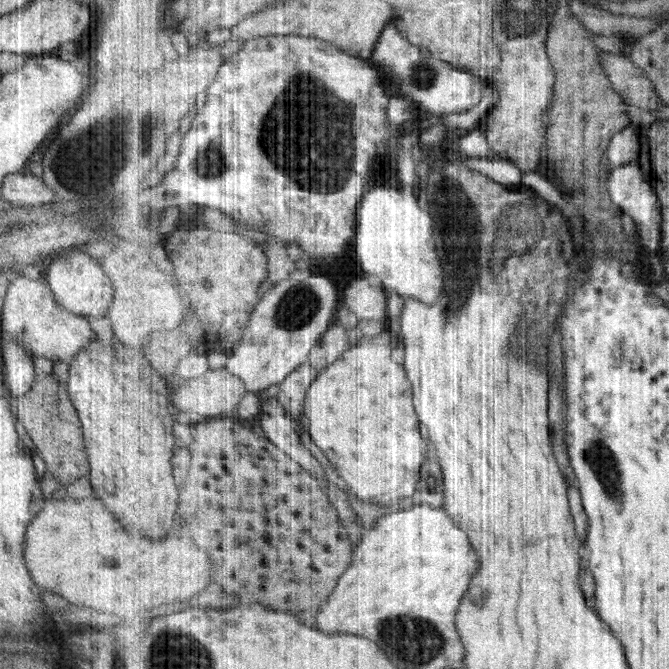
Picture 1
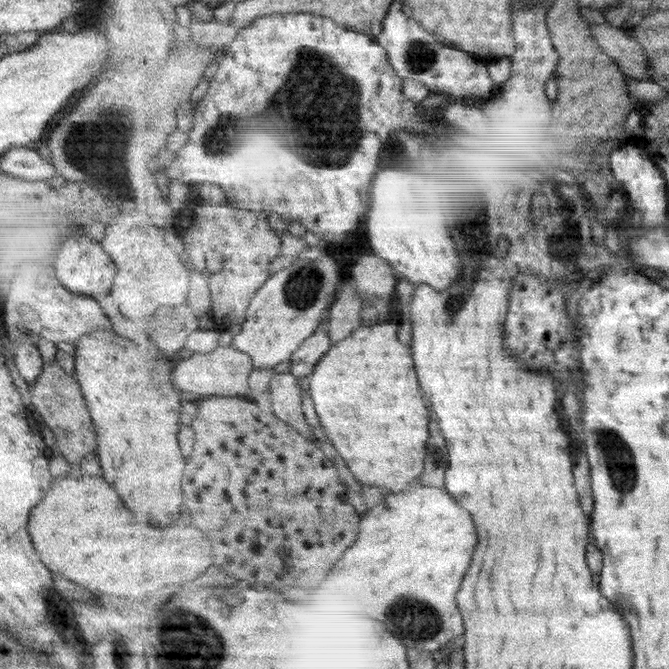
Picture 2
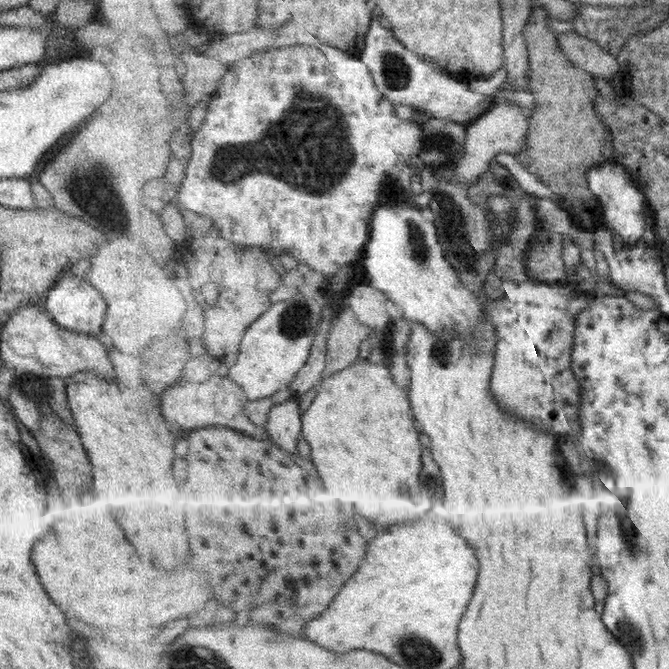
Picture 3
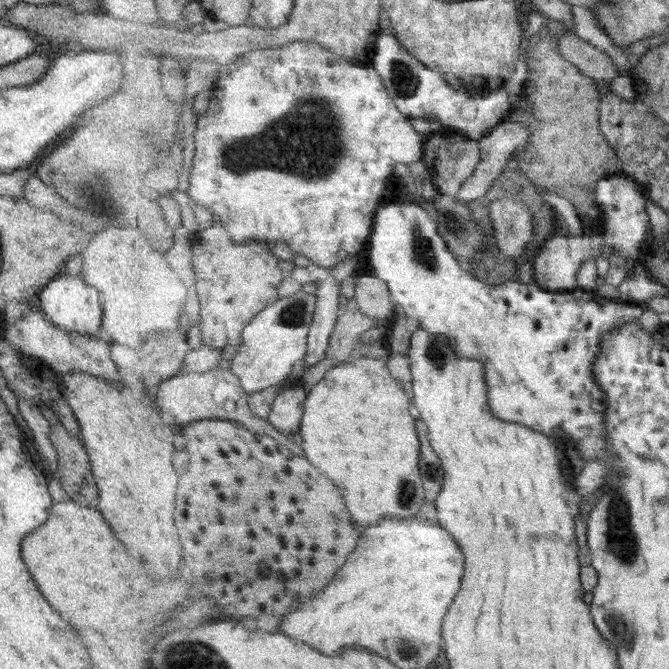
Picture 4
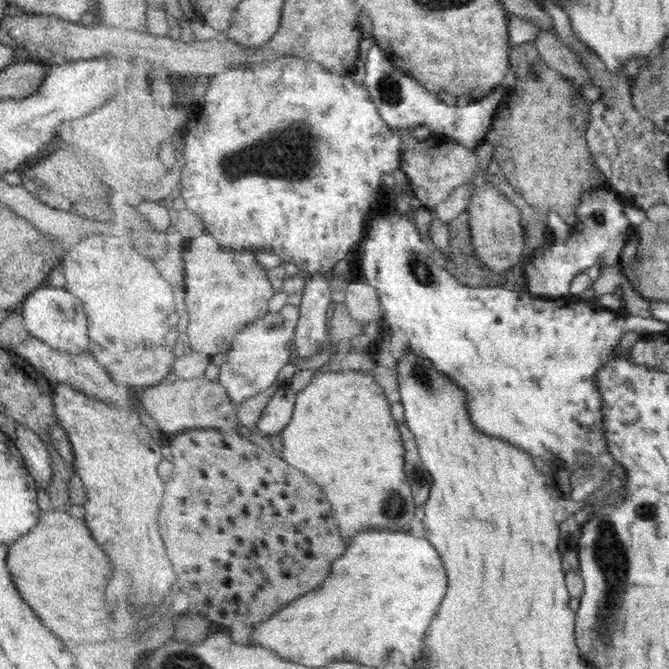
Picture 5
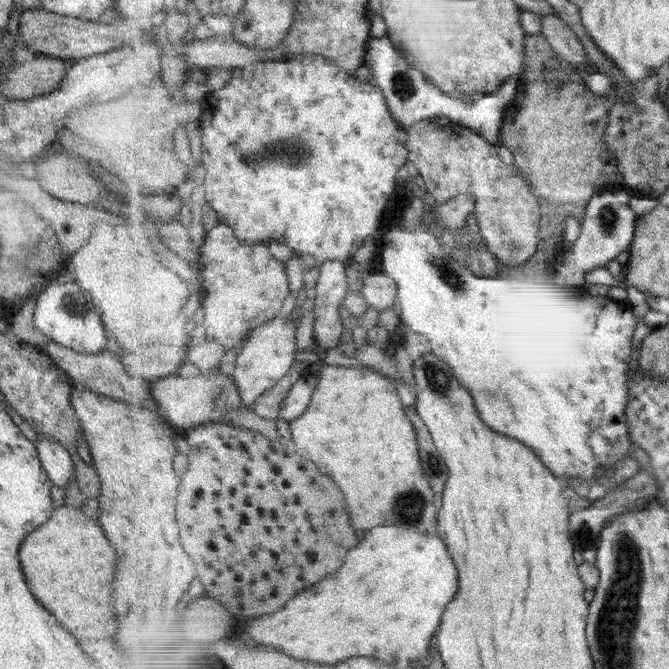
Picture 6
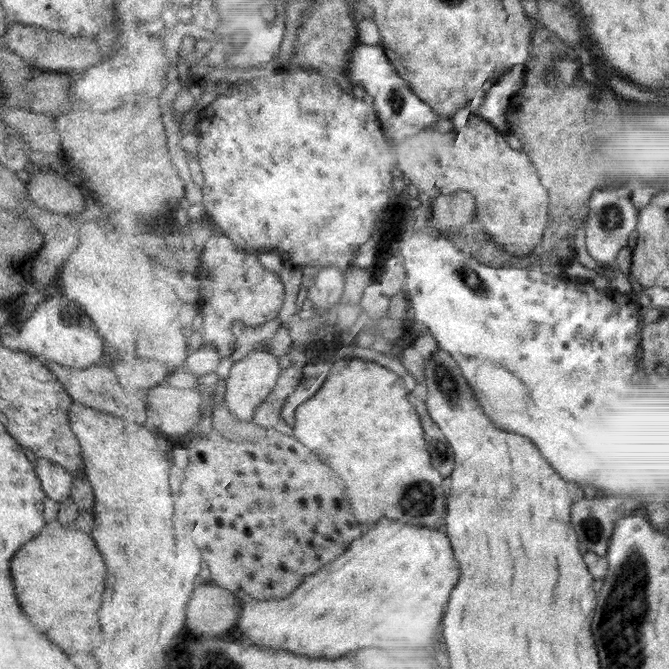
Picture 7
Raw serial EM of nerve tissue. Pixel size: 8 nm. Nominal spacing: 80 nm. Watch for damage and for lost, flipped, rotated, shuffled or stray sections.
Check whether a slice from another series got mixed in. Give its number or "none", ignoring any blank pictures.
none

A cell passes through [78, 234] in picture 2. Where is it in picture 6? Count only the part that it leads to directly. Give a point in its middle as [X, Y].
[63, 314]

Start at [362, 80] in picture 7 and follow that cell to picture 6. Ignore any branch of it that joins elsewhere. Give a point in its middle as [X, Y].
[412, 98]

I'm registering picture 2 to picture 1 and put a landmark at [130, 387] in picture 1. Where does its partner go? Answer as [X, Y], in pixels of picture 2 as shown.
[136, 363]

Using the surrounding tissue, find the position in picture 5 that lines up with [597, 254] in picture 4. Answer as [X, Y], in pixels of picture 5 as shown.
[583, 262]

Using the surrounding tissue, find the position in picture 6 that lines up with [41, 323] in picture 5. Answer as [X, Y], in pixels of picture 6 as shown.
[55, 316]

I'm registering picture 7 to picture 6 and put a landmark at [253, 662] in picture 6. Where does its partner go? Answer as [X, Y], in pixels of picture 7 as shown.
[259, 652]

